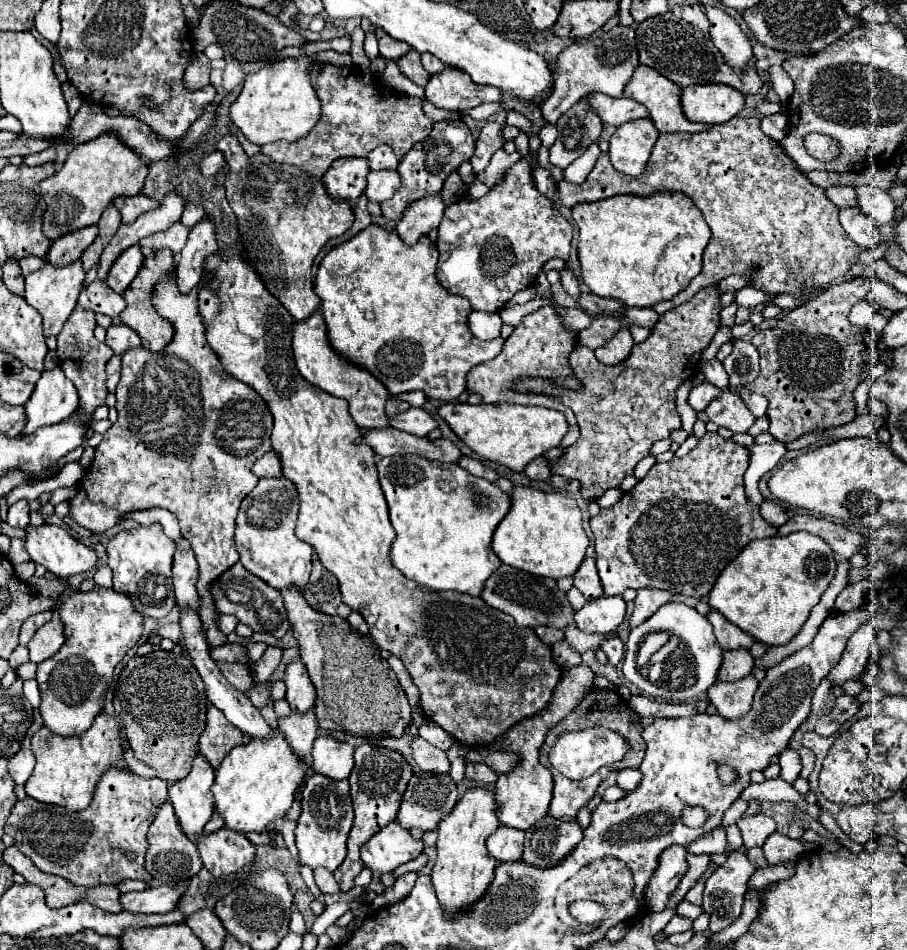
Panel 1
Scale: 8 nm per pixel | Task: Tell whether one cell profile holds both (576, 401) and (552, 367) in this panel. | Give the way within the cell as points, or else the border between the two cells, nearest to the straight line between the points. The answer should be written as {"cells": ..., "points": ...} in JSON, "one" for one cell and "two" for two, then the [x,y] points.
{"cells":"two","points":[[521,382],[523,379],[526,378],[547,378],[548,380],[551,380]]}

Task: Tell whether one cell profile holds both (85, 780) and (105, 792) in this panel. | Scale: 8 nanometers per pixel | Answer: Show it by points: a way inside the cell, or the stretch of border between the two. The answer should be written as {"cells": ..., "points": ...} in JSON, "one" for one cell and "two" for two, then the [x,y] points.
{"cells":"two","points":[[35,800],[46,804],[58,805],[74,812],[81,812],[92,803],[101,775],[104,775],[105,771],[108,771],[110,768],[122,767]]}

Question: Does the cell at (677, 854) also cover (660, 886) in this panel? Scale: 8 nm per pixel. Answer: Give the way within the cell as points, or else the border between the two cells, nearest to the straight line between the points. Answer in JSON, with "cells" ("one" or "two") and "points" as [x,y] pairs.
{"cells":"one","points":[[668,870]]}

